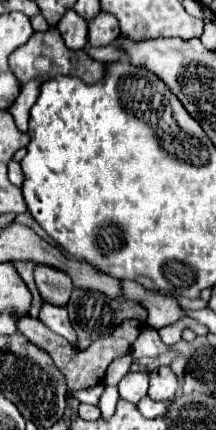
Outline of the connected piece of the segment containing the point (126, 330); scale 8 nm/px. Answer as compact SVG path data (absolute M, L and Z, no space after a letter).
M32 317L20 319L18 321L18 333L22 333L30 343L34 343L36 347L40 347L42 351L46 351L52 357L54 365L66 377L68 395L72 395L74 391L80 391L80 389L86 389L86 387L102 383L104 371L108 369L108 365L116 357L122 357L122 355L130 353L130 345L140 335L140 323L138 323L138 319L126 319L126 321L122 321L122 325L118 325L110 337L102 337L102 339L94 341L86 351L76 351L66 339L62 339L60 335L54 335L50 329L46 329L40 319L32 319Z

